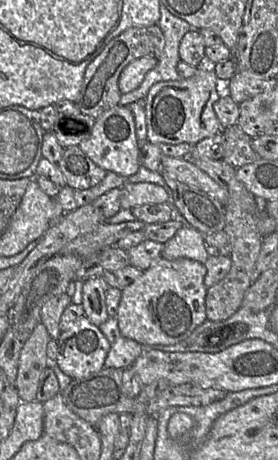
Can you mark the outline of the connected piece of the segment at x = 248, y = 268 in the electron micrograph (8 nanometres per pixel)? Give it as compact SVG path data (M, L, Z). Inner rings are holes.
M193 159L192 162L204 173L210 176L228 194L228 201L224 206L225 226L230 245L231 267L219 282L207 289L205 297L206 319L222 321L232 316L242 304L244 295L254 281L254 266L262 246L262 238L255 227L254 214L256 199L246 190L236 177L236 168L224 160Z

